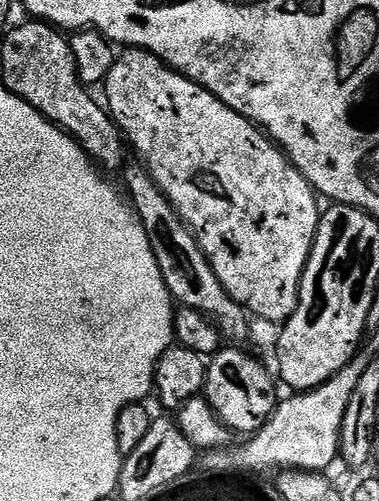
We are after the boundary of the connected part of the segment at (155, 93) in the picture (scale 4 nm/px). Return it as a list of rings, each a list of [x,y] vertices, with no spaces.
[[[128,48],[117,53],[114,68],[110,68],[110,76],[102,83],[103,90],[105,96],[108,97],[106,109],[119,126],[120,133],[130,143],[131,149],[133,146],[140,153],[141,159],[139,158],[139,161],[144,169],[158,184],[158,188],[162,188],[162,192],[168,197],[170,204],[174,204],[174,208],[182,216],[182,220],[196,235],[202,252],[208,257],[218,280],[224,285],[224,291],[238,305],[243,306],[253,315],[261,314],[268,322],[285,323],[298,304],[300,281],[311,254],[312,245],[315,242],[315,234],[318,232],[322,213],[322,206],[316,203],[318,195],[306,180],[306,176],[302,176],[302,172],[288,159],[288,155],[255,122],[242,117],[238,112],[234,112],[234,108],[230,108],[222,100],[218,100],[218,96],[214,96],[205,86],[191,82],[185,74],[179,74],[177,70],[173,70],[171,66],[166,65],[164,61],[151,54],[149,50]]]

